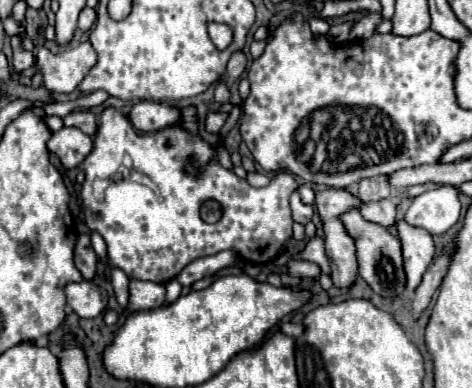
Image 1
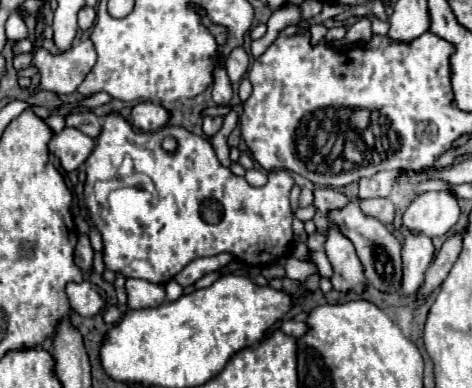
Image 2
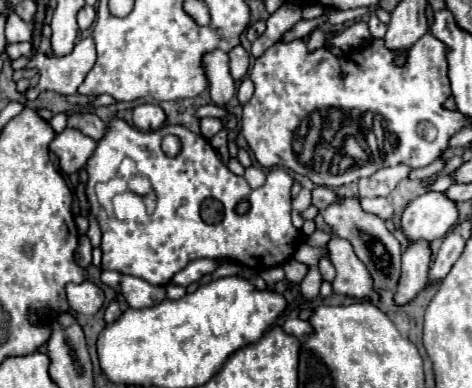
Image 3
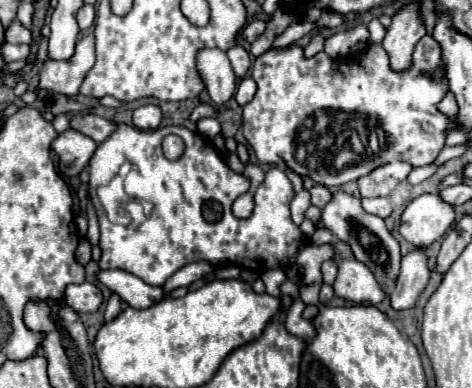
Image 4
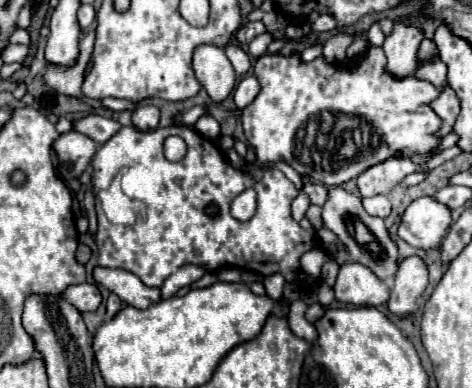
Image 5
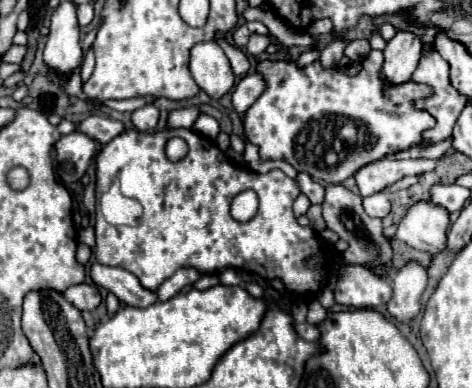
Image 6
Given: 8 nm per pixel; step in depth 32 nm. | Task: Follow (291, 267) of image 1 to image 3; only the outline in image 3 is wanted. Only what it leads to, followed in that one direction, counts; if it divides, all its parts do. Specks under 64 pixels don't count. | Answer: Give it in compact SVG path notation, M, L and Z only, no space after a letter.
M288 260L288 264L284 266L284 272L286 272L286 280L300 284L300 282L302 282L302 278L306 276L308 268L306 268L304 264L296 262L296 260Z

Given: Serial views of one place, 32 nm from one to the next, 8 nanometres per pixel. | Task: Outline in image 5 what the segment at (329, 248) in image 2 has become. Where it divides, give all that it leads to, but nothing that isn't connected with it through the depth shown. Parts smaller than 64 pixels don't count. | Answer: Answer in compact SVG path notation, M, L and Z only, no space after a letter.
M362 264L340 266L334 292L338 302L354 306L380 306L390 298L390 288Z

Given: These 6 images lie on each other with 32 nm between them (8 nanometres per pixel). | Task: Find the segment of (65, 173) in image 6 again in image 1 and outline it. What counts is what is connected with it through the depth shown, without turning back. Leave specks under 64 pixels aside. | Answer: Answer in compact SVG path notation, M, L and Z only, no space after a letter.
M62 128L48 140L48 150L60 158L66 170L72 170L90 154L92 144L92 138L78 128Z

